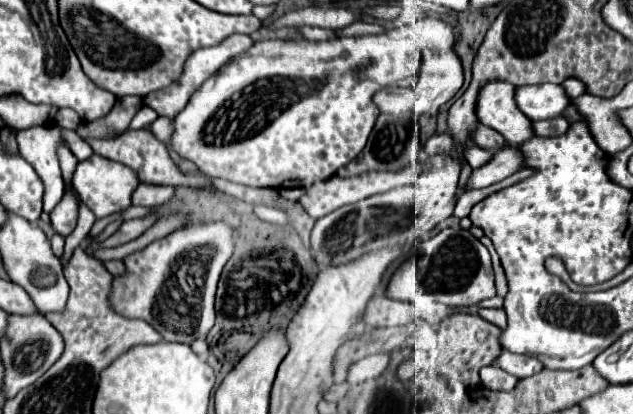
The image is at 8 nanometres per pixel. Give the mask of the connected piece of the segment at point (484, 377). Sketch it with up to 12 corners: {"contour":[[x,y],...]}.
{"contour":[[497,366],[481,368],[491,390],[513,390],[519,380]]}

